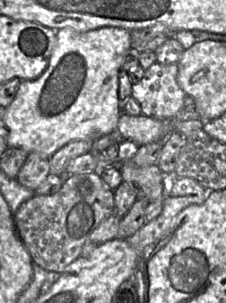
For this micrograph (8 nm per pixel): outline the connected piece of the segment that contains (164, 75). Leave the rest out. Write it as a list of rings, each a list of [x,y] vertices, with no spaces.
[[[154,62],[143,77],[132,84],[131,97],[140,105],[141,114],[160,121],[173,120],[186,94],[177,83],[178,65]]]

